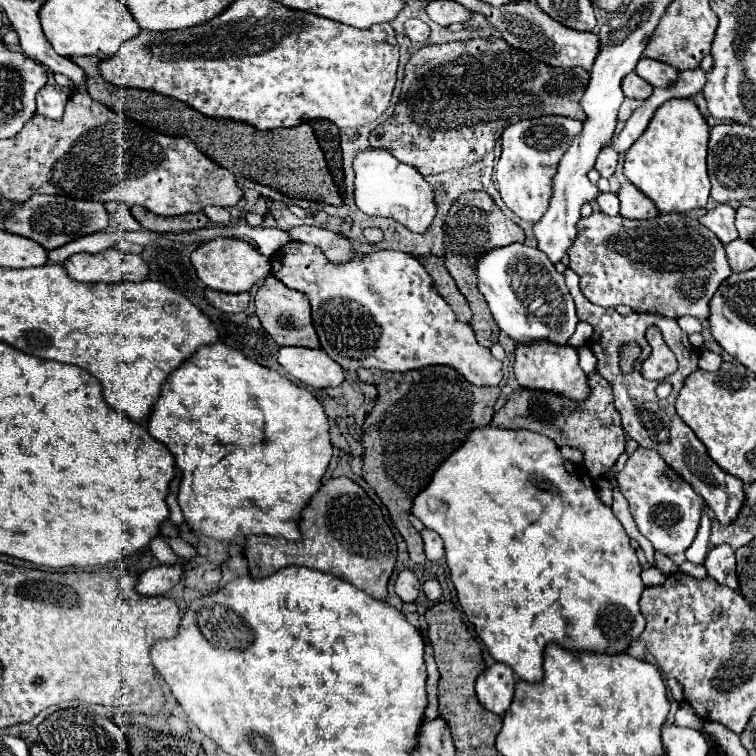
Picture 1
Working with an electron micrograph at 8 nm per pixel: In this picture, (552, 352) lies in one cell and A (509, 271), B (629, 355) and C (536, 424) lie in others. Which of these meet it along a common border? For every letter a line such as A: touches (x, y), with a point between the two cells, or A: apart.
A: touches (541, 339)
B: apart
C: touches (561, 393)

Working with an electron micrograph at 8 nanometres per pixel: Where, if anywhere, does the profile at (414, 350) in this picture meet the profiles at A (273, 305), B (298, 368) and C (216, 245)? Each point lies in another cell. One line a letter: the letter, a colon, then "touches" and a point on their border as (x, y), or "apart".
A: touches (307, 299)
B: touches (333, 359)
C: touches (270, 264)

